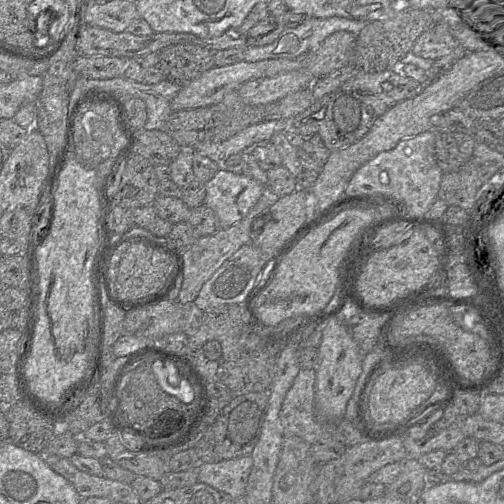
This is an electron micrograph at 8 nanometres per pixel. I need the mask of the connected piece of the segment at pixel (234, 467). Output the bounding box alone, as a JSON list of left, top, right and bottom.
[197,455,252,500]

